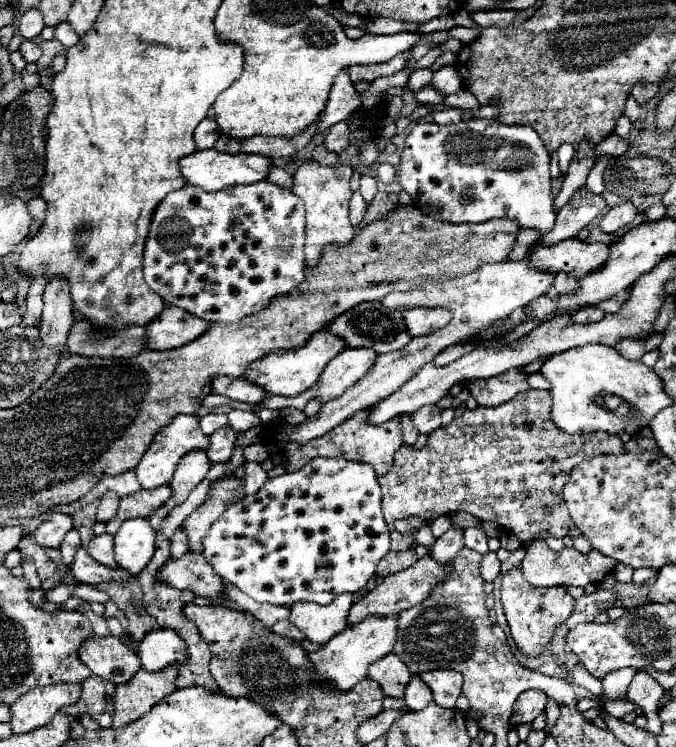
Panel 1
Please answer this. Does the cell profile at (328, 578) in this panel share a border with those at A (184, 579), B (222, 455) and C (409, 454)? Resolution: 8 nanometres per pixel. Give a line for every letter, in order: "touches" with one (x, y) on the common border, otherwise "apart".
A: touches (212, 567)
B: apart
C: touches (380, 502)

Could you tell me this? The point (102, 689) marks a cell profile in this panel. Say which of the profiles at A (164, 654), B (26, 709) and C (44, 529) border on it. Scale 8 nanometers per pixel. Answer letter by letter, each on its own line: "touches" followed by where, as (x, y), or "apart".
A: apart
B: touches (79, 697)
C: apart

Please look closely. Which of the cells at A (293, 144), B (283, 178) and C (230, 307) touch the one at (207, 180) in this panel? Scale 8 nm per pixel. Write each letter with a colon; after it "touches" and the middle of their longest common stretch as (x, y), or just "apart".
A: touches (258, 154)
B: touches (268, 170)
C: touches (225, 188)

